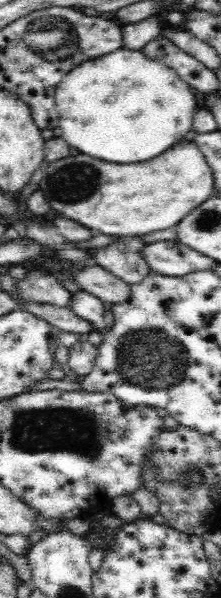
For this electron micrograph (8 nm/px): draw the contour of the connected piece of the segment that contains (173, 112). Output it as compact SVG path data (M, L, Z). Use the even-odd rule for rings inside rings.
M119 48L107 55L80 63L65 74L57 85L54 103L59 113L62 139L72 149L109 163L141 163L149 161L192 130L193 117L199 109L191 87L173 69L151 60L141 50Z

